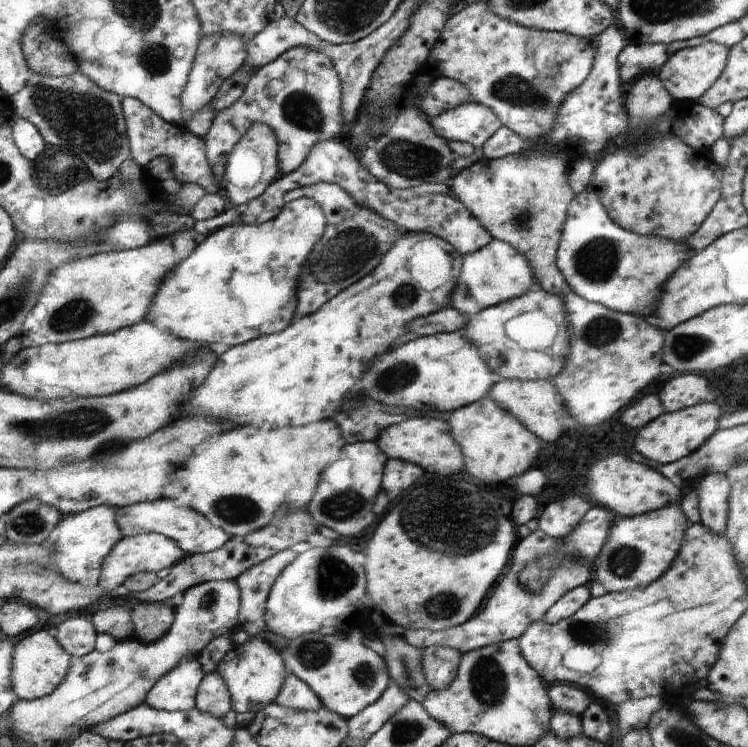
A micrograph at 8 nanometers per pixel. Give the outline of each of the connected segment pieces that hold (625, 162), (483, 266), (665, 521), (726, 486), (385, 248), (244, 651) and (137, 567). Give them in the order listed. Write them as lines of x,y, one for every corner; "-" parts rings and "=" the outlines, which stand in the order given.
644,74
636,78
636,81
631,84
628,104
627,111
630,120
634,122
636,144
632,148
636,150
636,153
634,150
612,150
606,156
602,156
594,170
591,187
600,197
609,216
622,228
644,236
660,236
683,242
700,228
700,224
710,214
718,199
721,200
718,174
710,168
710,164
714,163
712,149
704,147
698,150
680,140
678,136
658,136
654,132
658,122
664,118
674,104
673,96
670,96
660,77
=
493,239
493,242
480,252
464,256
465,263
461,266
461,276
448,306
464,316
477,315
486,308
524,296
526,292
533,290
538,282
537,272
526,254
506,241
=
670,504
668,508
659,508
656,512
620,518
610,528
609,538
595,560
595,580
608,593
648,586
673,566
674,560
680,555
687,528
688,522
679,504
=
725,473
701,476
698,479
698,498
701,523
718,534
725,534
728,526
729,495
732,482
=
318,182
312,186
297,188
285,196
285,200
293,201
308,198
317,201
328,220
325,234
314,248
314,256
310,256
310,264
302,268
302,276
298,276
298,314
308,316
328,303
345,288
352,287
358,280
376,270
378,264
390,250
408,232
384,216
372,212
365,205
358,204
340,184
336,182
=
250,637
244,644
234,644
216,671
223,676
232,694
234,712
256,712
262,705
274,703
281,692
288,671
280,651
267,640
=
160,533
139,534
127,536
116,548
113,554
106,559
103,568
101,584
106,590
116,590
120,586
125,586
126,580
139,572
152,571
160,572
170,570
172,566
177,566
187,557
187,553
176,541

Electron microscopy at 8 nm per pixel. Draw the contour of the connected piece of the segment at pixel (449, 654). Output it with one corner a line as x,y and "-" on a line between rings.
436,645
423,649
423,652
424,671
432,690
446,690
456,678
461,652
452,647

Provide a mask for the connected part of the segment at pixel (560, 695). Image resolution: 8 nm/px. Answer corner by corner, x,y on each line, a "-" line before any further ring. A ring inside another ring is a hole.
555,683
548,686
552,709
581,716
588,710
593,701
592,695
586,690
566,683

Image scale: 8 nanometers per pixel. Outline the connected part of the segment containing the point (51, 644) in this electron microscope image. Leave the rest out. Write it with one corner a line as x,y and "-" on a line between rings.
34,632
17,644
14,658
15,688
21,700
36,700
50,696
66,682
74,657
62,646
50,632

